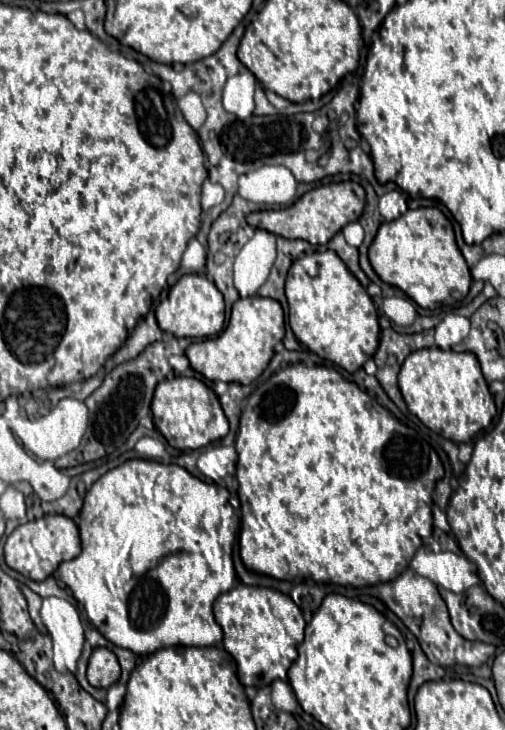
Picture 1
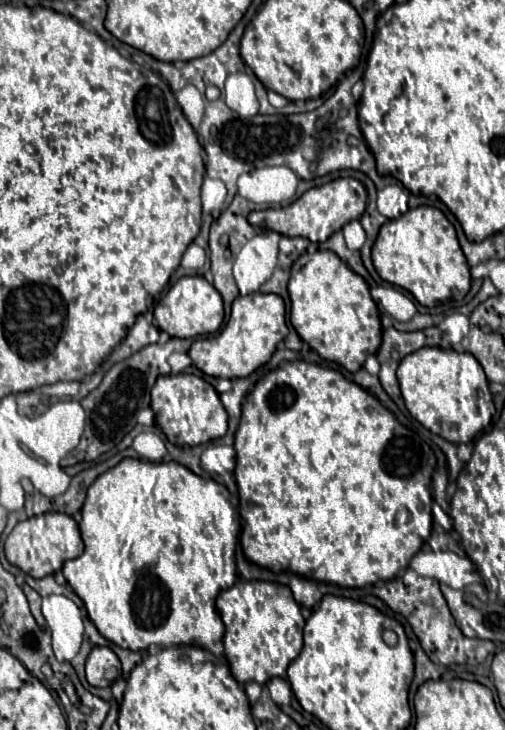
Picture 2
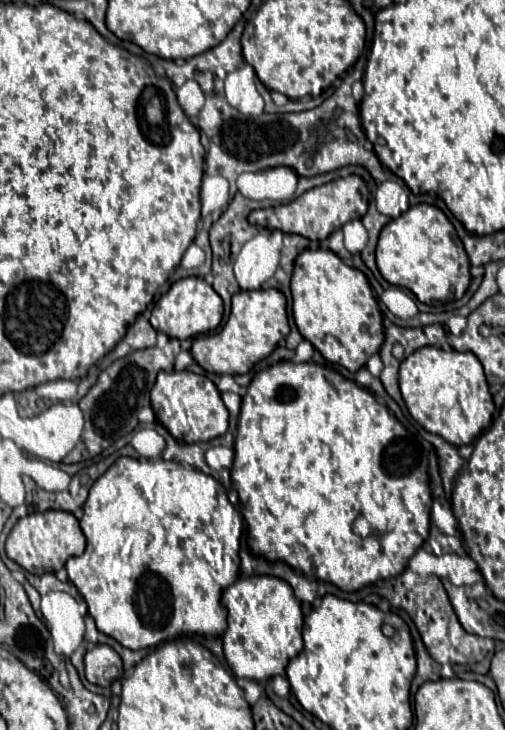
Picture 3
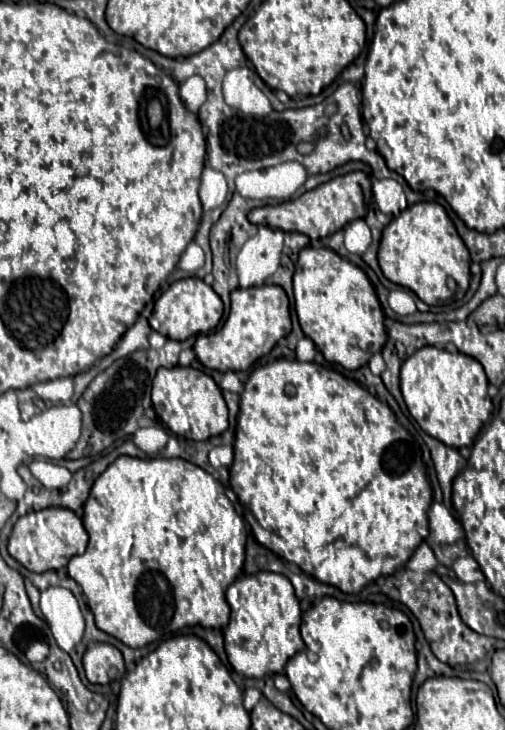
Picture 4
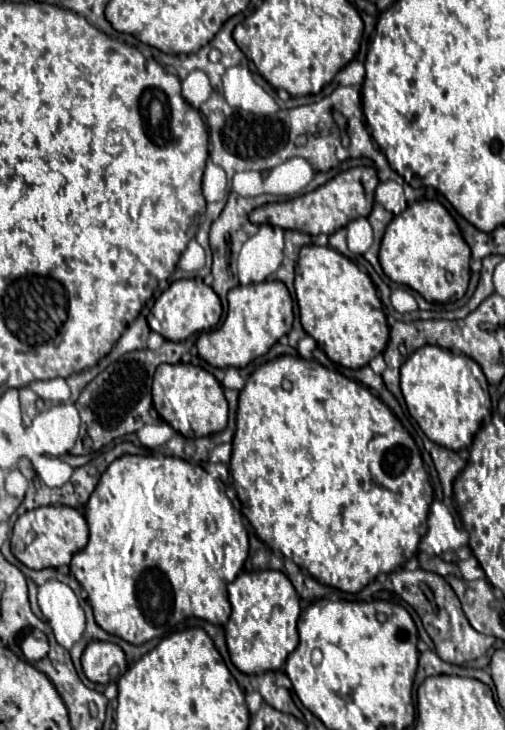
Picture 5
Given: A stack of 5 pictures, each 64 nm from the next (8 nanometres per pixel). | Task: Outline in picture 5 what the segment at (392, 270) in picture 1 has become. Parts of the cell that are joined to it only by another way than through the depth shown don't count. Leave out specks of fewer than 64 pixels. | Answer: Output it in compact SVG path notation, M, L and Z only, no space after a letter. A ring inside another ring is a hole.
M418 200L386 226L380 264L390 280L410 286L428 302L462 298L470 280L470 248L450 212L436 200Z

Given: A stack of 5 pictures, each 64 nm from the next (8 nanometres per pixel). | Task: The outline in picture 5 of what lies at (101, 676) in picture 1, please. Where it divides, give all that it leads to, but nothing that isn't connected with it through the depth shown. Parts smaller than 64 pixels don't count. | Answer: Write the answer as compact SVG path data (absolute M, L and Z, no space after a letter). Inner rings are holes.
M94 640L82 652L82 670L88 676L88 680L92 680L92 682L108 684L110 682L108 670L112 666L118 666L120 672L126 672L124 650L114 642Z

